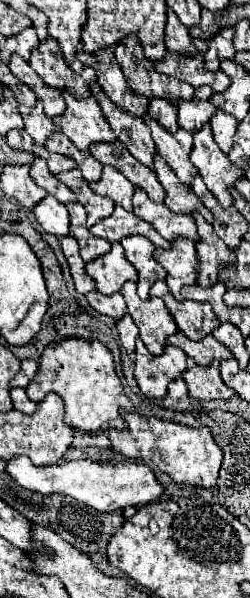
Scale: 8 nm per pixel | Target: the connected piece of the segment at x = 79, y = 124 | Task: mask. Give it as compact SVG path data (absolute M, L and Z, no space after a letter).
M62 89L60 93L66 101L66 111L58 117L52 117L52 121L78 149L88 151L90 143L116 141L116 135L112 129L108 129L108 123L104 121L92 95L80 99L74 97L68 89Z

